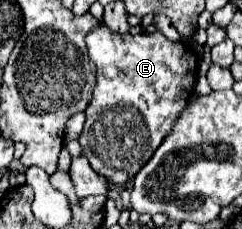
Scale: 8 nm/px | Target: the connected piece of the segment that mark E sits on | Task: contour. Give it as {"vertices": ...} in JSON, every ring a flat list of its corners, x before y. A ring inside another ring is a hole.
{"vertices":[[105,24,86,35,86,47,96,63,98,81,78,141,98,175,108,181,128,183,148,163,176,113,188,103,198,77,198,57,186,43,174,43,162,33,126,33,124,39]]}

